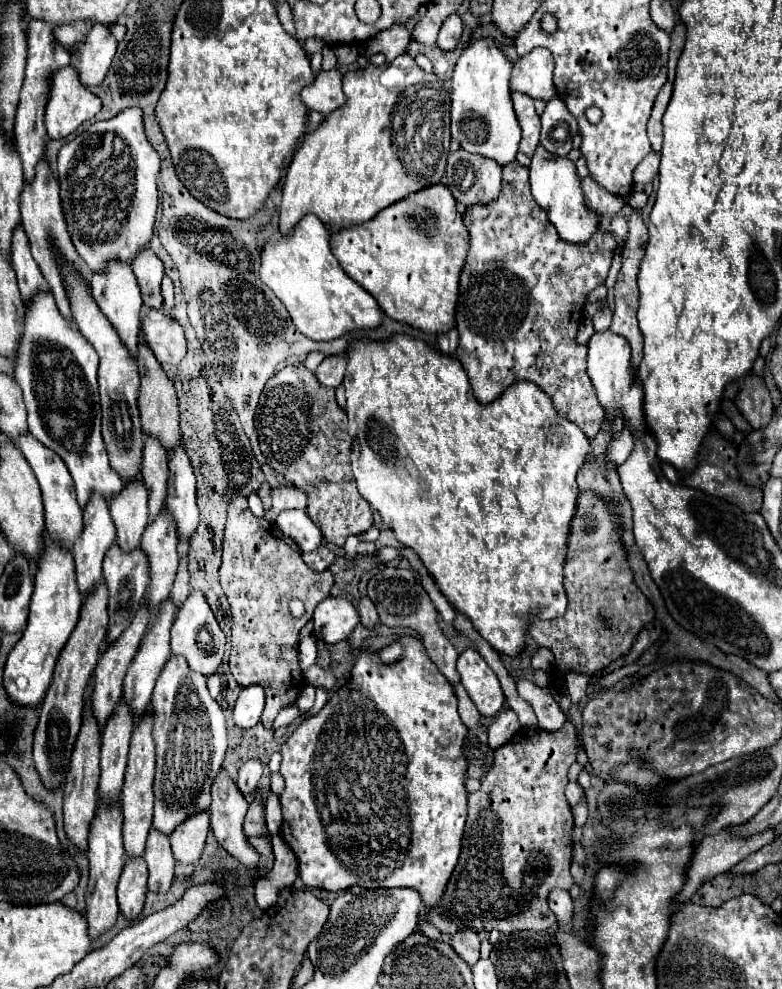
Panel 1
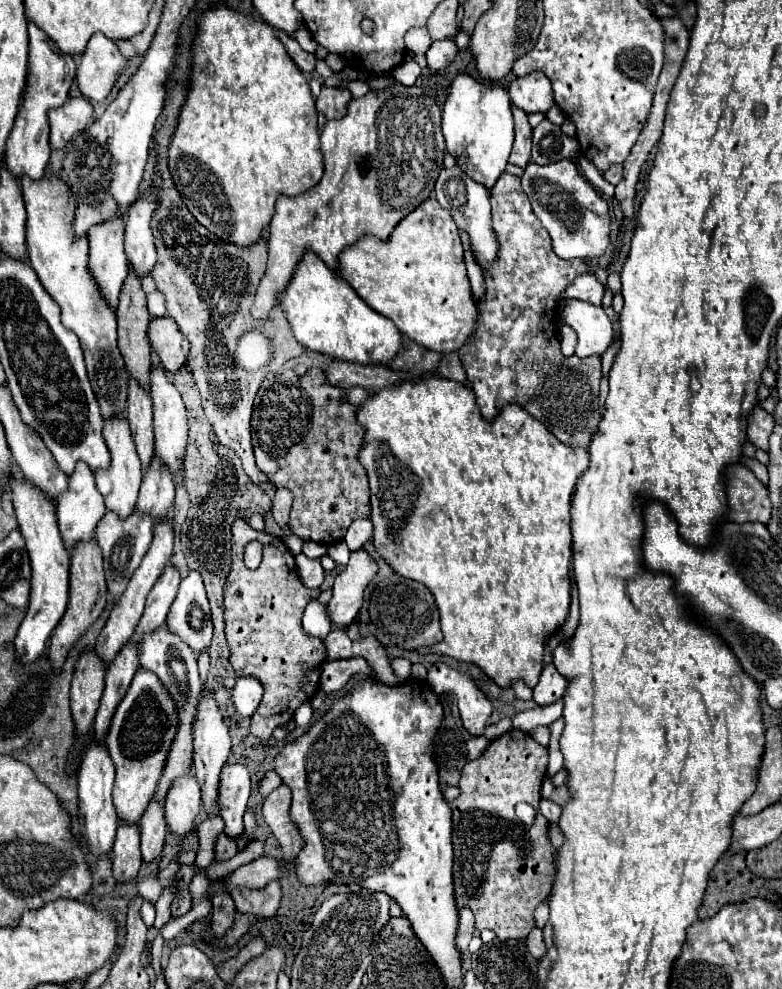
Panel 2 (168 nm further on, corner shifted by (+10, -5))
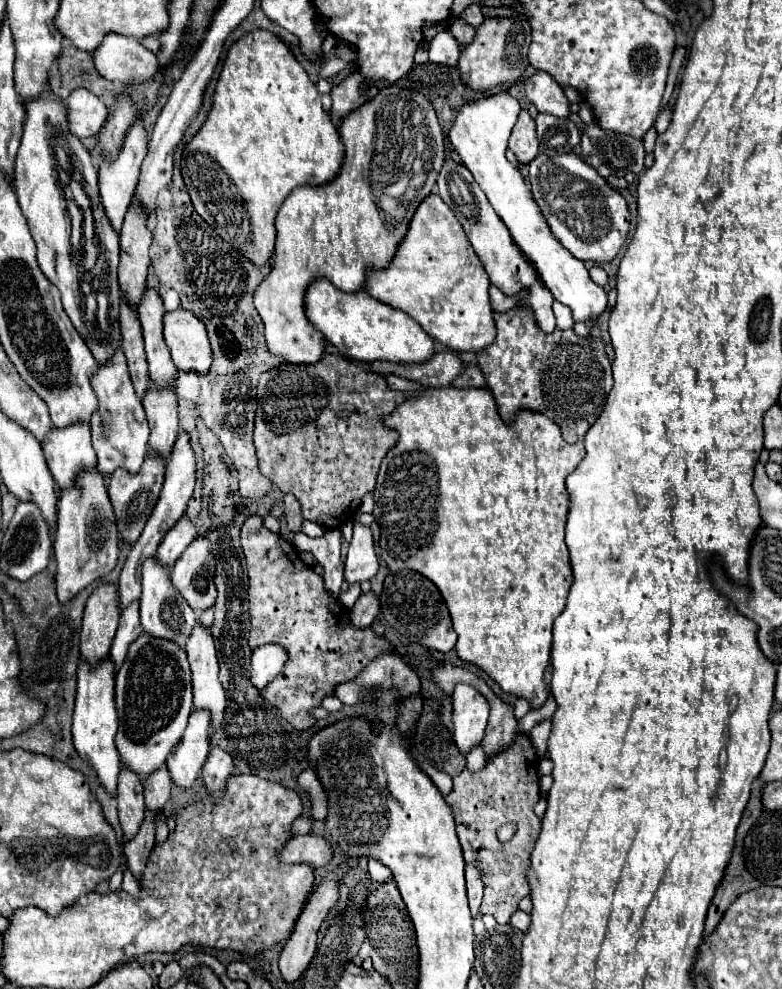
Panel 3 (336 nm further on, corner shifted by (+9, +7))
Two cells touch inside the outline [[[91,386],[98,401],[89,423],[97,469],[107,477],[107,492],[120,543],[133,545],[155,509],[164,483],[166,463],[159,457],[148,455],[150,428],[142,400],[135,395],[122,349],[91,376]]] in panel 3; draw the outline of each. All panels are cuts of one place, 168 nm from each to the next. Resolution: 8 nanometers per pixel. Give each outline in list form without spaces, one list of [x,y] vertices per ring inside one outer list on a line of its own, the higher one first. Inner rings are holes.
[[[122,349],[91,376],[91,386],[98,401],[96,412],[89,423],[92,446],[97,456],[97,469],[106,477],[119,468],[126,469],[130,474],[139,473],[148,455],[150,428],[142,400],[135,395]]]
[[[147,455],[139,473],[130,474],[126,469],[119,468],[107,476],[107,492],[115,515],[121,544],[133,545],[141,536],[143,527],[153,513],[157,499],[159,499],[165,472],[166,463],[163,459]]]

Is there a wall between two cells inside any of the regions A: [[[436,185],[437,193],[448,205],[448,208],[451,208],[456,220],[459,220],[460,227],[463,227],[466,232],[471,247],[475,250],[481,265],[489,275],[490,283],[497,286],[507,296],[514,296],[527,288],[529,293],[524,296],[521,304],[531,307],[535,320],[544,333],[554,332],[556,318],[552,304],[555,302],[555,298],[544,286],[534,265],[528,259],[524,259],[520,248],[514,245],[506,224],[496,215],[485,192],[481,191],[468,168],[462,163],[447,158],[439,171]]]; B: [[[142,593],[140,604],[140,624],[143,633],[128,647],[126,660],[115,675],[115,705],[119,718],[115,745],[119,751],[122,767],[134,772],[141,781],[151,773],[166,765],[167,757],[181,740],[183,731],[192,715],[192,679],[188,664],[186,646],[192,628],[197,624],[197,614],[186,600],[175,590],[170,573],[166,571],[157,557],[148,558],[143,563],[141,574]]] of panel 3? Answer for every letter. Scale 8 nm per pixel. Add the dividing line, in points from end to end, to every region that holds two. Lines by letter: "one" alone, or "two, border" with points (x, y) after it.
A: one
B: two, border (143, 633), (153, 638), (169, 640), (185, 651)

